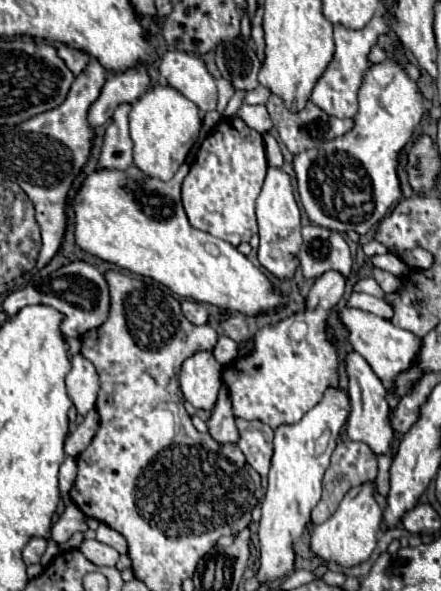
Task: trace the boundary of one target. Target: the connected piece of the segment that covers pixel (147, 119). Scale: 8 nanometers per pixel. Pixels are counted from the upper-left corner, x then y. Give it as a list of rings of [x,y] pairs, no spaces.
[[[156,85],[146,91],[130,111],[130,133],[134,141],[134,165],[150,177],[168,181],[184,163],[200,131],[198,107],[170,85]]]

